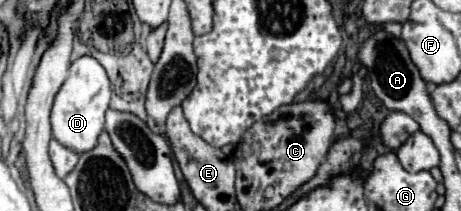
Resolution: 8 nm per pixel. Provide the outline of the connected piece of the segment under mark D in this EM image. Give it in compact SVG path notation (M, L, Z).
M82 56L76 62L72 62L66 82L62 84L60 92L54 98L52 106L52 134L54 138L74 150L76 154L84 154L92 150L98 144L98 136L104 130L104 114L110 106L110 82L104 72L104 68L98 64L98 60L90 56Z

